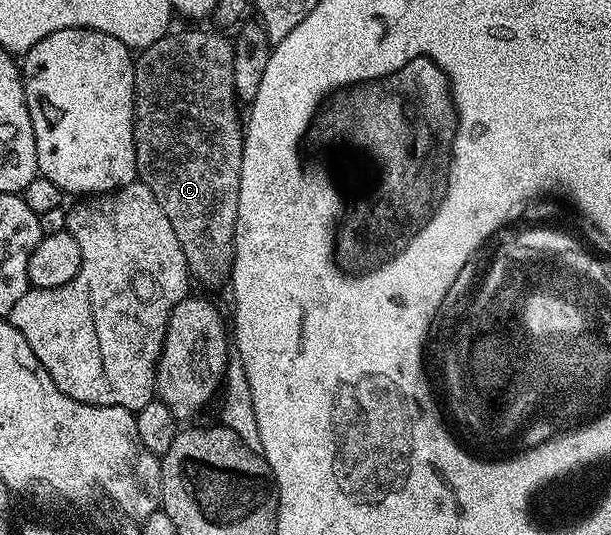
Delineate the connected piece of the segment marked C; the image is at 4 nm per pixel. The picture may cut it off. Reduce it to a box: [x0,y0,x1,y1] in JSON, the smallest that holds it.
[134,30,244,287]

